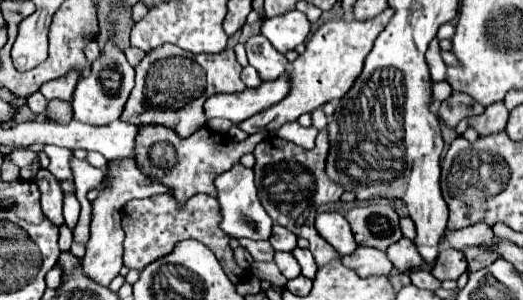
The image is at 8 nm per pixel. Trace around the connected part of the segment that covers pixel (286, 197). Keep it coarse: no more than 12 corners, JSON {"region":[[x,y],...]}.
{"region":[[327,130],[303,150],[277,136],[255,148],[259,200],[309,240],[317,266],[337,250],[315,230],[345,188],[325,174]]}

